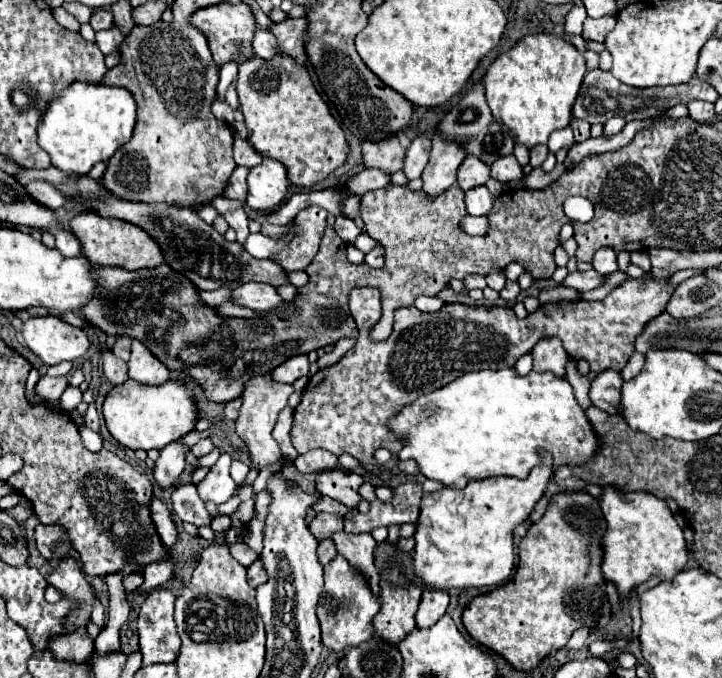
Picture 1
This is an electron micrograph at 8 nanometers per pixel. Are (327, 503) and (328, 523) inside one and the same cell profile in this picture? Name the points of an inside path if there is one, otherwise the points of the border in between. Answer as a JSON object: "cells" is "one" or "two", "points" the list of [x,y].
{"cells":"two","points":[[318,513],[334,513],[344,517]]}

